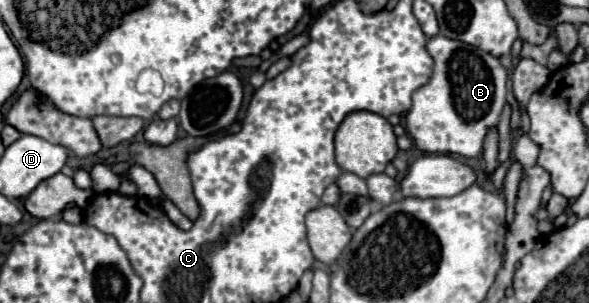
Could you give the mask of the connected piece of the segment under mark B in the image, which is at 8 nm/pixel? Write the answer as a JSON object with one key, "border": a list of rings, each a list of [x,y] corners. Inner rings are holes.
{"border":[[[445,36],[431,38],[427,50],[435,60],[433,76],[413,94],[413,106],[405,116],[407,134],[423,152],[479,158],[485,136],[499,124],[505,106],[507,70],[499,58]]]}

